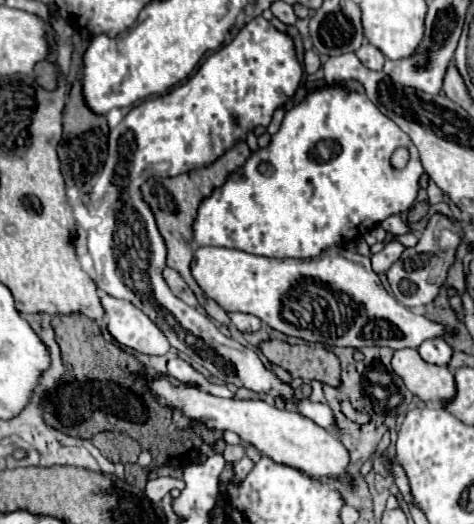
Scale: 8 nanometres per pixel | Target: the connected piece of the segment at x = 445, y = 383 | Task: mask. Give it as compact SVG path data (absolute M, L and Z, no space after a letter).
M400 349L392 359L394 373L402 377L412 395L426 403L446 405L456 397L456 381L448 367L422 361L416 349Z

